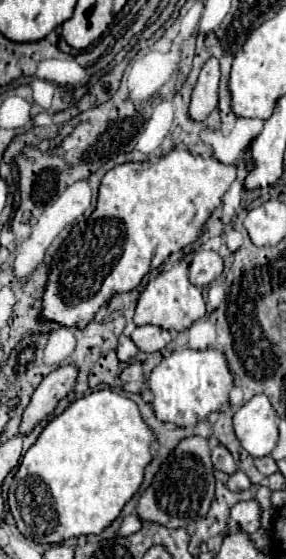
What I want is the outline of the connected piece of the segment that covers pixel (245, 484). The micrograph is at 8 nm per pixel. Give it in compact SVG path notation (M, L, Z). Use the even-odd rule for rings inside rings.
M237 471L237 473L233 473L233 475L229 477L227 487L229 487L233 493L239 493L239 491L249 489L249 487L251 487L251 481L249 481L249 477L247 477L243 471Z

